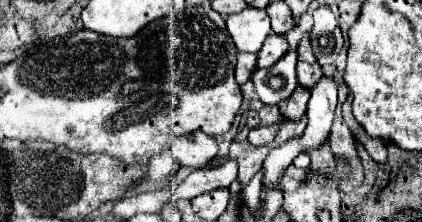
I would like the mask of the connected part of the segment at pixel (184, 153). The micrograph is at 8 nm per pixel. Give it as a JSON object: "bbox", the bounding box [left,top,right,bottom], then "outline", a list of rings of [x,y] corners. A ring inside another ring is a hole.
{"bbox":[171,131,217,169],"outline":[[[195,131],[191,135],[181,135],[173,141],[171,153],[179,161],[179,165],[187,165],[193,169],[203,169],[217,157],[217,143],[211,135],[203,135],[203,131]]]}

